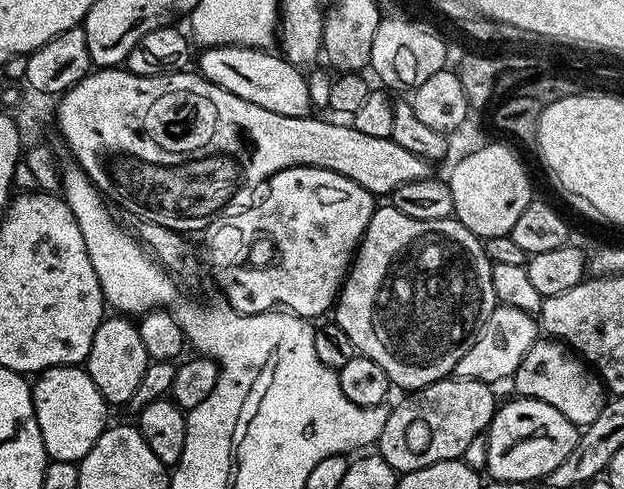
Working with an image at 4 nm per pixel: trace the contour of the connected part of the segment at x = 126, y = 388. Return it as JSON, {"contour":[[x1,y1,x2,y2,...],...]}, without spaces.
{"contour":[[114,313,103,318,96,329,96,337,92,337,92,349,88,349,84,366,92,377,96,389,100,389,100,393,106,398,107,404,126,405,129,404,132,393,136,393,140,386,144,369,148,369,151,361,144,349,144,341,140,341,137,322,133,318]]}

